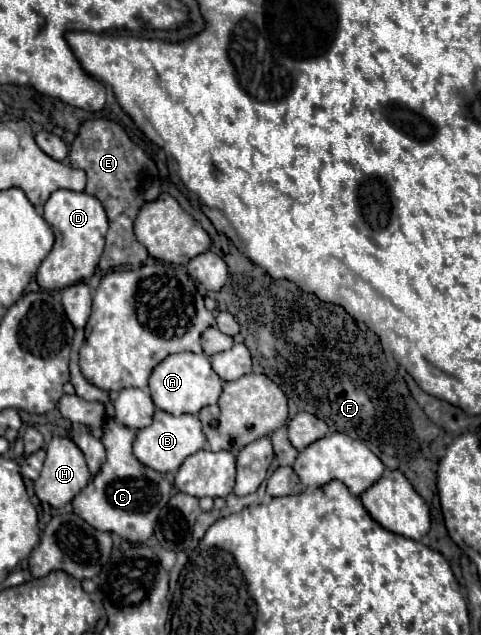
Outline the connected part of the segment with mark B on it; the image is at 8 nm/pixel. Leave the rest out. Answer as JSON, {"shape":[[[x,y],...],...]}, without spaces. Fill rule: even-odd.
{"shape":[[[156,411],[154,413],[154,423],[150,427],[144,427],[140,431],[136,431],[136,439],[134,439],[134,455],[140,463],[144,463],[146,467],[152,467],[158,473],[176,473],[180,463],[200,451],[204,447],[206,439],[202,433],[202,425],[200,419],[196,415],[170,415],[166,411]]]}

